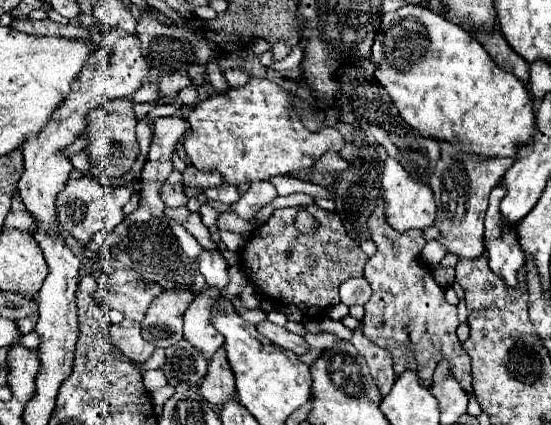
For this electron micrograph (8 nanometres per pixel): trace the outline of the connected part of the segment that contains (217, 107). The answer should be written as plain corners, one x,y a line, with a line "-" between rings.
251,77
245,87
233,87
227,93
199,101
187,117
191,127
183,145
189,161
203,171
219,171
225,183
239,185
301,171
315,165
325,151
341,151
341,133
333,127
321,127
319,131
303,127
293,99
275,81

